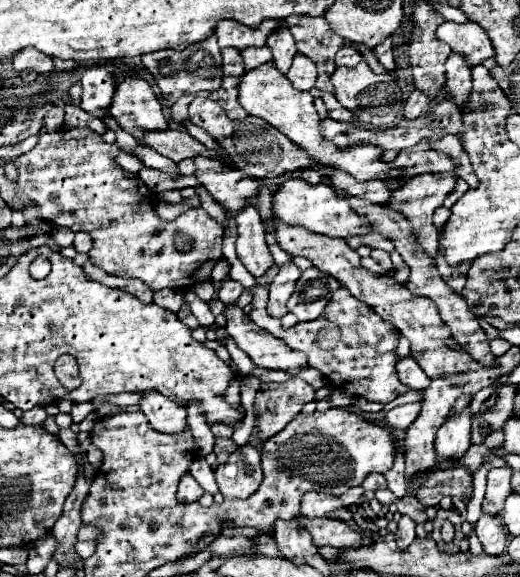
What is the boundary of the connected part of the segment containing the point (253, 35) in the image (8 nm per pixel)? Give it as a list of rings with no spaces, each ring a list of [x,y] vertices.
[[[223,19],[221,23],[217,23],[215,35],[219,39],[219,47],[235,47],[243,51],[247,47],[263,47],[267,43],[267,37],[279,27],[281,27],[281,21],[273,21],[273,19],[267,19],[257,29],[251,29],[237,21]]]

